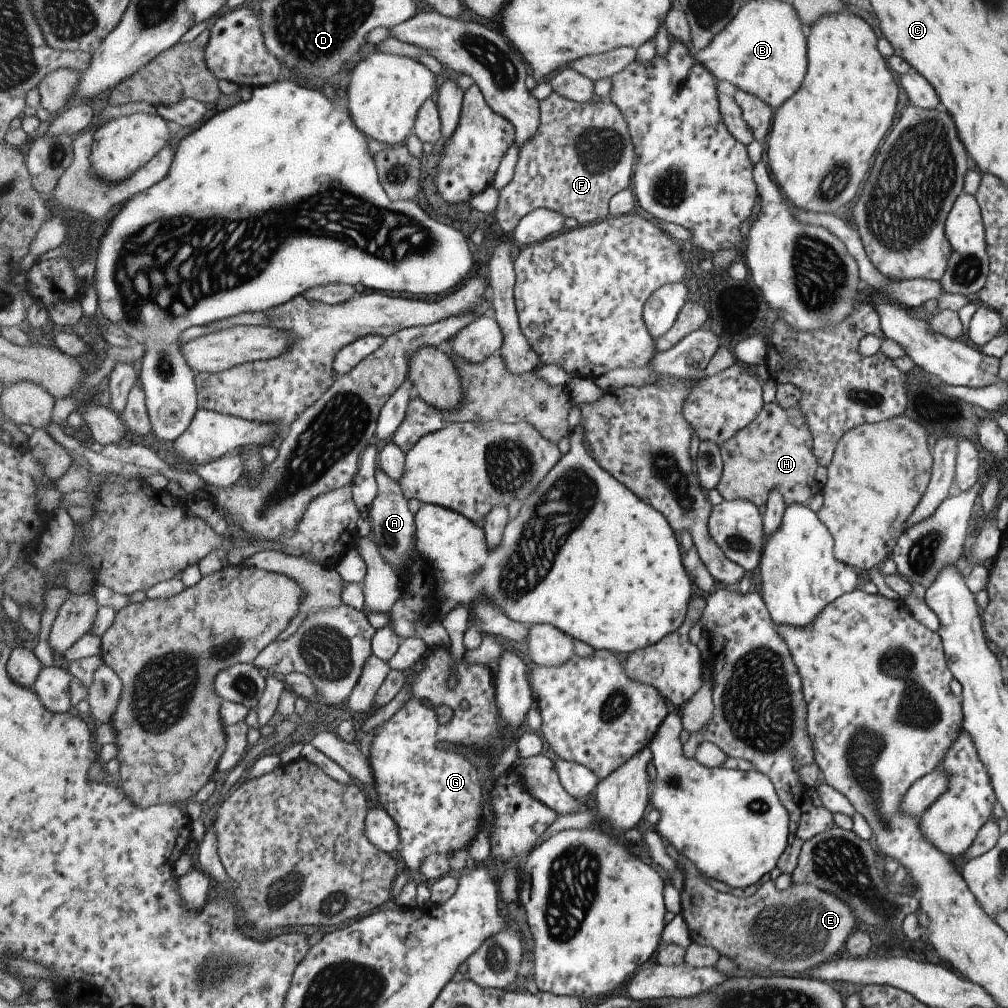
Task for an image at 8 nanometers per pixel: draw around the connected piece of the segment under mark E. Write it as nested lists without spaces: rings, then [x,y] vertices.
[[[677,853],[686,875],[684,887],[680,892],[682,915],[688,924],[692,942],[713,947],[718,954],[729,956],[748,974],[764,974],[768,971],[771,971],[772,975],[783,972],[801,974],[833,958],[854,929],[856,916],[853,909],[830,892],[822,891],[812,884],[791,882],[787,888],[779,890],[773,881],[767,880],[761,884],[758,891],[737,897],[713,889],[700,868],[689,858]]]

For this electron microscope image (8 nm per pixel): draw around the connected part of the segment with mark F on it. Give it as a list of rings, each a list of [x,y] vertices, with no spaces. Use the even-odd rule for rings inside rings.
[[[553,90],[539,101],[538,134],[519,148],[514,165],[513,180],[499,191],[499,206],[493,216],[503,232],[518,232],[521,219],[537,209],[557,211],[567,218],[575,218],[579,225],[590,225],[605,220],[610,213],[611,199],[622,190],[633,186],[633,166],[636,148],[622,110],[610,99],[596,98],[580,103]]]

